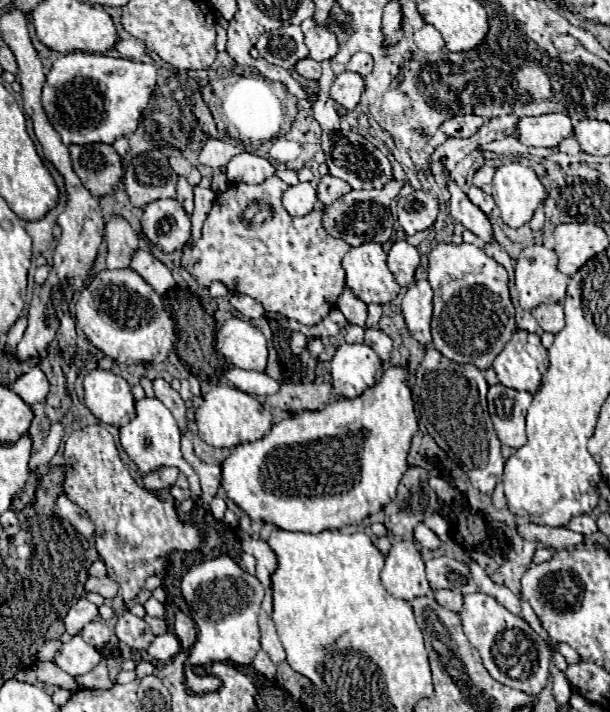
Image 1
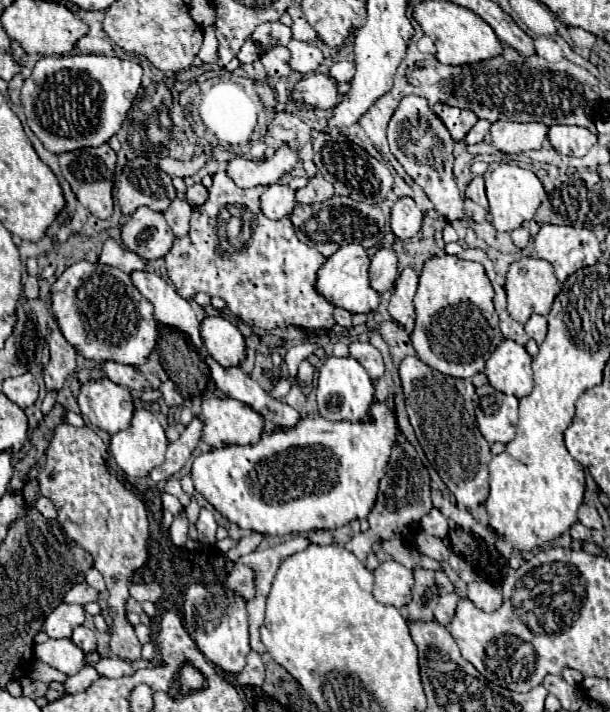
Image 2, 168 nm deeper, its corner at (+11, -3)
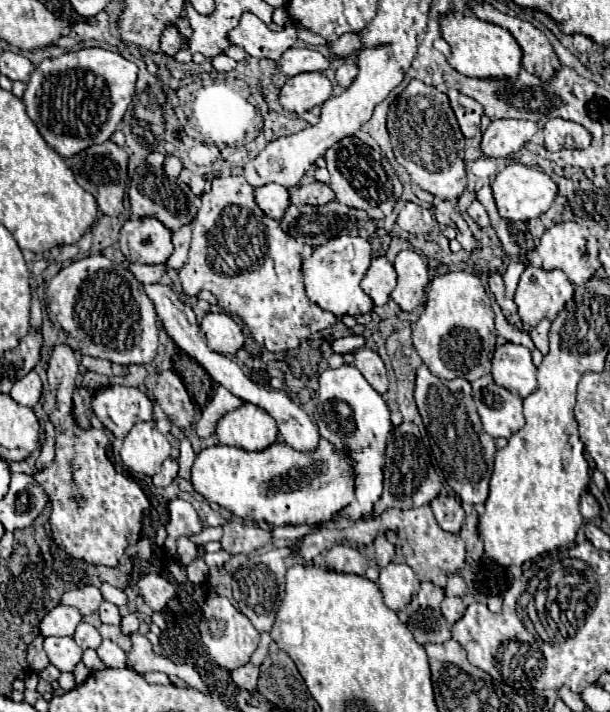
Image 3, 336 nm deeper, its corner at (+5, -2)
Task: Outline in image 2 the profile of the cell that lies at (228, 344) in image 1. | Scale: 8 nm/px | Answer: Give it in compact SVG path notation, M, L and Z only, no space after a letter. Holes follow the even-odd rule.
M207 316L201 322L201 338L209 356L221 366L231 368L245 360L245 338L229 320L221 316Z

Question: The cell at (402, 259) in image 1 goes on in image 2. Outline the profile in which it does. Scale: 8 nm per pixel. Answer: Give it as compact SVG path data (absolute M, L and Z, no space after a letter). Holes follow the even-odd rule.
M393 248L377 250L377 254L371 258L369 278L371 278L371 286L379 294L383 294L385 290L391 290L395 286L395 280L399 278L399 268L397 268L397 254Z

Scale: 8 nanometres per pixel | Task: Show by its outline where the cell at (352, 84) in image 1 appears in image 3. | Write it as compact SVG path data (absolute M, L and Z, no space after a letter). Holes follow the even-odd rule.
M299 73L289 77L279 91L279 103L285 111L301 115L331 97L331 81L323 73Z

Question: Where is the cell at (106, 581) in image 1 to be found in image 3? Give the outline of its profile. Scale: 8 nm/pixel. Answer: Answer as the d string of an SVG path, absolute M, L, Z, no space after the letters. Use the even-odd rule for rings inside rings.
M87 585L87 587L81 587L81 589L71 589L61 597L61 605L71 605L71 607L79 609L79 613L83 617L95 613L101 603L103 603L103 595L93 585Z

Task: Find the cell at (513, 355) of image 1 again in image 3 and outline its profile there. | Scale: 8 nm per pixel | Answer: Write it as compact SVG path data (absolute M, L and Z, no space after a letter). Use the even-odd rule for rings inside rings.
M505 343L493 353L493 371L495 383L499 387L517 393L519 397L527 397L537 389L537 367L531 361L529 349L513 343Z

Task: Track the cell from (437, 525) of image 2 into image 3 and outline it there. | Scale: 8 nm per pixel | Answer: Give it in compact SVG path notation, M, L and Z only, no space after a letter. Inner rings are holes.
M439 495L431 501L431 509L433 509L435 519L437 519L441 529L451 531L451 533L459 533L461 523L465 519L465 511L463 511L461 503L455 497Z

